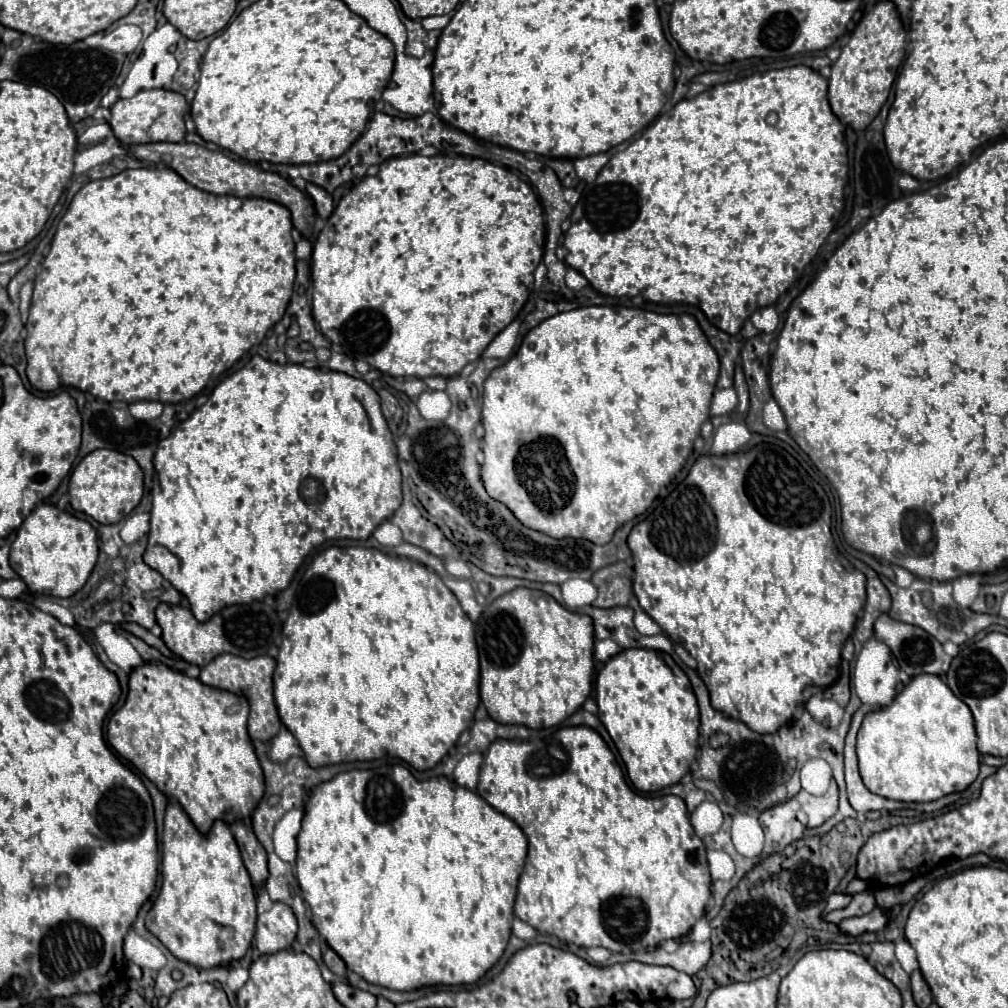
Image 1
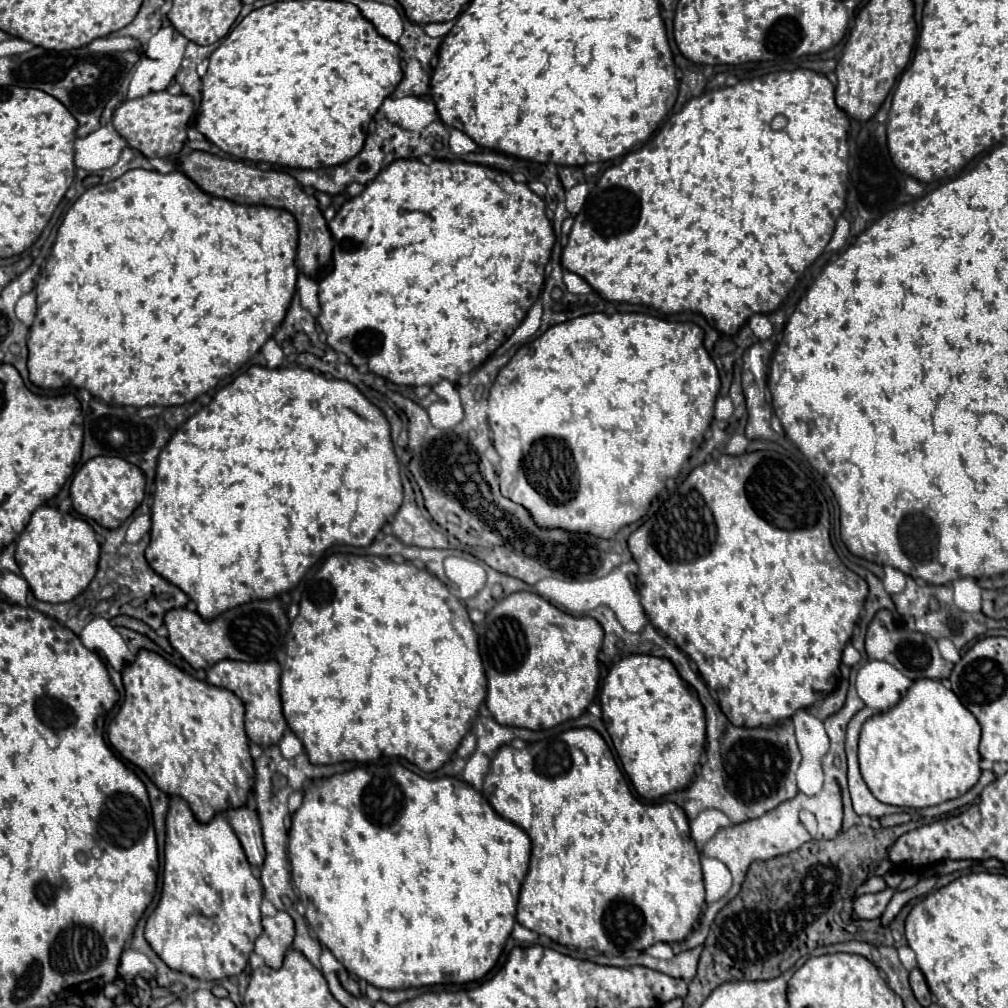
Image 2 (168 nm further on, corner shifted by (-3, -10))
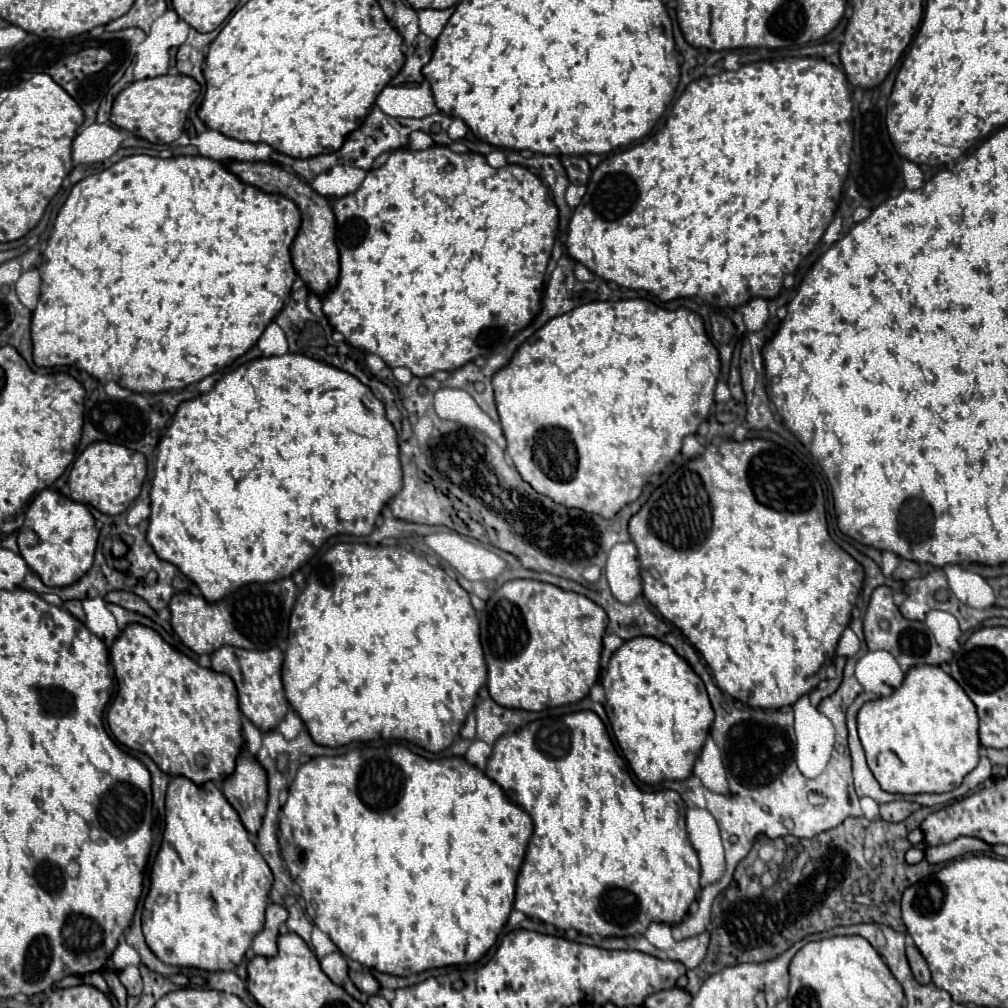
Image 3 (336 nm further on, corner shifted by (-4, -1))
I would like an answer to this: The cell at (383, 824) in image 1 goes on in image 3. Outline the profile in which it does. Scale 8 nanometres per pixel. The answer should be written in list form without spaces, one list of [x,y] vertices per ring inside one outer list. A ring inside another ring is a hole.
[[[377,742],[377,746],[369,746],[367,748],[367,754],[361,752],[361,750],[351,750],[347,752],[345,756],[335,756],[335,758],[327,758],[327,756],[321,756],[321,758],[313,758],[309,760],[307,764],[299,766],[297,770],[297,776],[295,780],[291,782],[289,786],[289,800],[287,804],[281,808],[281,814],[279,814],[279,846],[281,846],[281,856],[283,856],[283,862],[285,866],[289,868],[289,874],[291,878],[301,886],[301,896],[305,900],[305,910],[307,914],[313,918],[313,924],[319,926],[319,930],[323,930],[333,942],[335,946],[339,948],[339,952],[345,956],[345,958],[351,958],[363,966],[367,966],[369,970],[377,970],[377,972],[383,972],[383,974],[391,974],[391,976],[409,976],[409,974],[417,974],[417,972],[423,972],[423,970],[429,970],[429,968],[443,968],[443,966],[461,966],[461,964],[473,964],[477,960],[481,960],[491,946],[495,946],[511,910],[513,910],[513,902],[515,902],[515,880],[519,876],[519,870],[521,870],[521,864],[523,864],[523,856],[527,852],[527,844],[529,844],[529,838],[533,834],[533,822],[529,818],[529,814],[519,808],[517,804],[513,804],[499,786],[495,786],[495,782],[491,782],[481,770],[477,770],[475,766],[467,764],[463,758],[445,758],[445,760],[425,760],[417,754],[413,754],[409,748],[405,748],[403,744],[395,744],[395,742]]]

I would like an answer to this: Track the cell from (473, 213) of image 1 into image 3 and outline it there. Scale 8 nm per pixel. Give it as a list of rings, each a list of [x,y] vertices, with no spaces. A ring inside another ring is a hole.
[[[431,146],[425,150],[393,150],[381,168],[371,170],[367,174],[359,190],[335,200],[333,212],[337,218],[337,248],[341,254],[341,274],[339,282],[323,296],[323,312],[331,328],[341,332],[351,346],[381,356],[389,368],[405,366],[419,378],[431,376],[437,370],[453,372],[479,354],[489,356],[503,348],[513,338],[513,334],[525,328],[539,312],[543,296],[543,278],[551,258],[551,248],[556,241],[559,212],[541,178],[523,166],[507,164],[495,170],[481,154],[457,154],[447,146]]]

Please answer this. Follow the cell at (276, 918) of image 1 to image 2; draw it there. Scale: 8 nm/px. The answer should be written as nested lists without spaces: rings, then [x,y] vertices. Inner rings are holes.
[[[278,911],[274,917],[262,919],[264,933],[254,943],[254,953],[264,957],[266,965],[272,969],[282,967],[284,953],[294,939],[294,921],[286,911]]]

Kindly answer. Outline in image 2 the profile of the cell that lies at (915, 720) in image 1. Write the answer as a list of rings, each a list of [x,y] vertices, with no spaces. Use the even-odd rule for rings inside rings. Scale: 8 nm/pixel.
[[[918,679],[888,711],[864,721],[860,771],[872,795],[896,807],[930,807],[964,795],[980,779],[980,725],[936,679]]]

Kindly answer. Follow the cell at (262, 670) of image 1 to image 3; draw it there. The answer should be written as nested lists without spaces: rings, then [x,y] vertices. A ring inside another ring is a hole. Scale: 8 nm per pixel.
[[[223,646],[211,654],[211,668],[215,672],[231,676],[239,692],[239,708],[241,712],[261,730],[269,732],[281,724],[289,710],[289,702],[285,700],[283,682],[281,682],[281,664],[283,652],[279,648],[269,650],[243,650],[233,646]]]

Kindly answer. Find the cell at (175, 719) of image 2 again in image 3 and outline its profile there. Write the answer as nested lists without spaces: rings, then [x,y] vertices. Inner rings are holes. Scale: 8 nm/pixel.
[[[131,624],[111,646],[111,664],[119,682],[117,698],[107,712],[111,734],[127,748],[147,754],[165,774],[185,776],[197,786],[205,782],[223,782],[235,772],[237,758],[243,750],[241,712],[235,684],[227,674],[217,674],[211,668],[201,668],[185,654],[173,650],[155,630]]]

